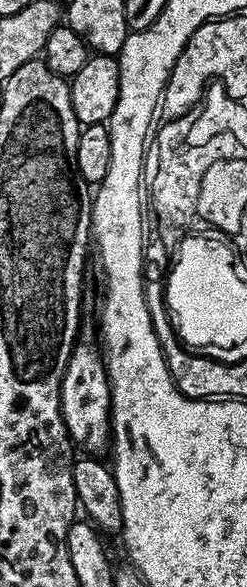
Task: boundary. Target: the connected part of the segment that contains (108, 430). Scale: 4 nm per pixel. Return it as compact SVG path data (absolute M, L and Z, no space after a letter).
M77 342L70 353L60 386L60 412L73 444L89 456L107 452L112 438L112 385L99 346Z

